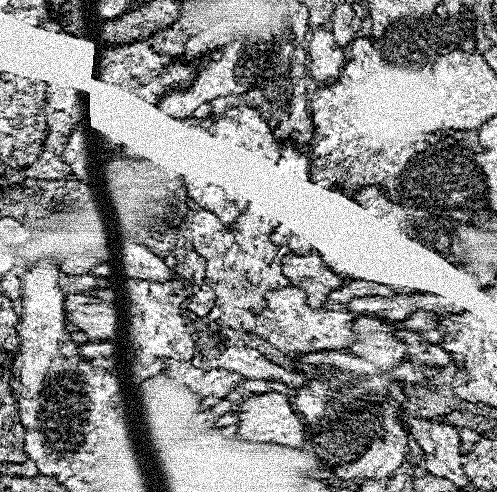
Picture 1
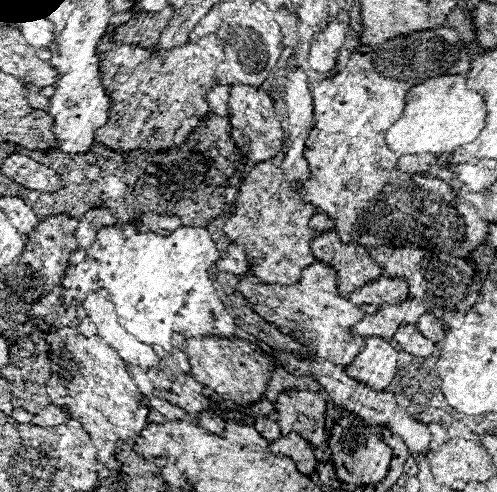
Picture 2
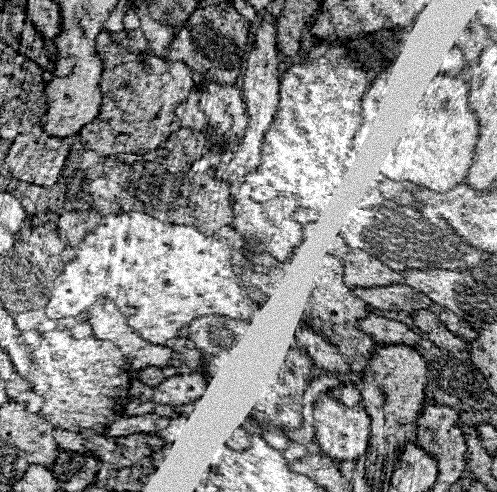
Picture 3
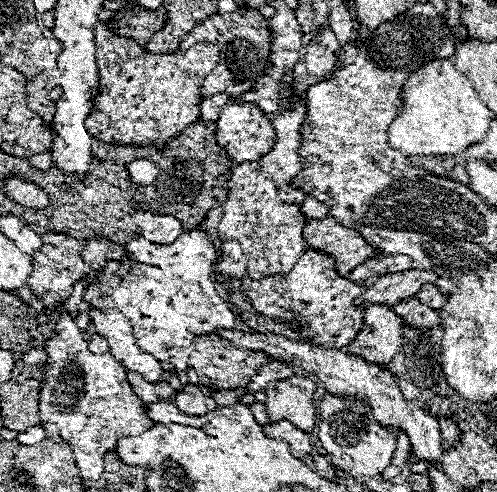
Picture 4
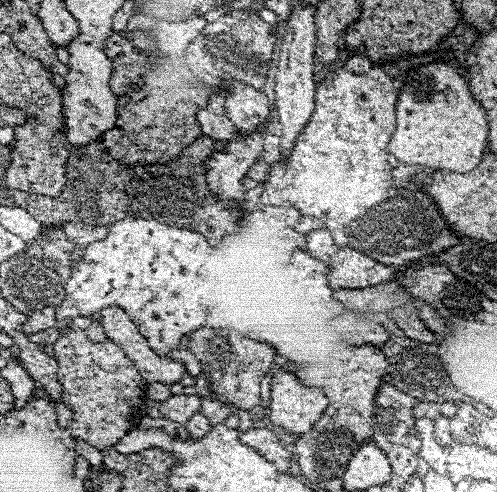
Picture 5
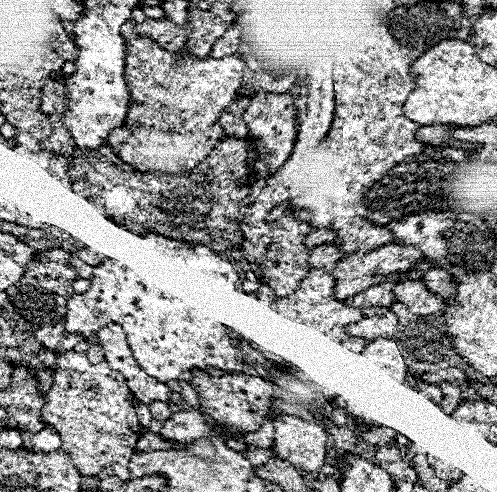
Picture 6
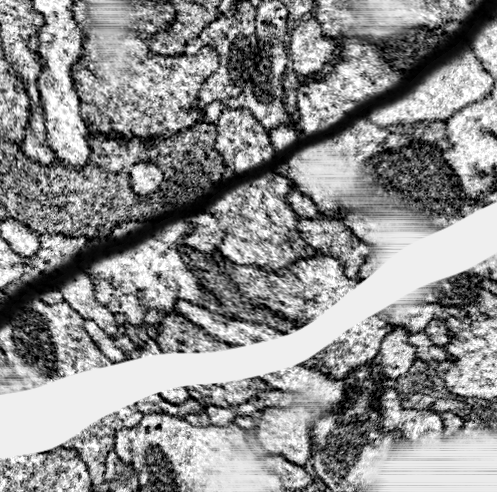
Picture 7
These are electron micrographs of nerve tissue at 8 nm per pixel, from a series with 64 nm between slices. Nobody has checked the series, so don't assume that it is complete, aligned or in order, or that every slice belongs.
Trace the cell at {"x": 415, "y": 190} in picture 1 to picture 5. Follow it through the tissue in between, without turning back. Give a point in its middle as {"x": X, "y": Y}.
{"x": 341, "y": 171}

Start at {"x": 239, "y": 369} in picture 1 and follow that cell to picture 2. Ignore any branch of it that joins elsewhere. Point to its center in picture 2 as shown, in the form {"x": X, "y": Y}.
{"x": 378, "y": 409}

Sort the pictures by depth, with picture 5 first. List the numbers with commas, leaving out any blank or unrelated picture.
5, 3, 6, 2, 4, 7, 1

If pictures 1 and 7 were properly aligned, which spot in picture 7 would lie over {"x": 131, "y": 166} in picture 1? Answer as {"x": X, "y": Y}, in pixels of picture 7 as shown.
{"x": 174, "y": 130}

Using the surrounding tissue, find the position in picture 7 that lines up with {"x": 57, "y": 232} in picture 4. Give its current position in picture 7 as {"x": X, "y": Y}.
{"x": 54, "y": 235}

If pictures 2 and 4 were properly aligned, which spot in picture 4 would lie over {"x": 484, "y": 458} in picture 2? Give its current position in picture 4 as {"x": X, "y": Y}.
{"x": 495, "y": 457}

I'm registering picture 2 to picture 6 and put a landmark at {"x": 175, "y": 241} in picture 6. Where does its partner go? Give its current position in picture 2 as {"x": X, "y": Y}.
{"x": 158, "y": 220}

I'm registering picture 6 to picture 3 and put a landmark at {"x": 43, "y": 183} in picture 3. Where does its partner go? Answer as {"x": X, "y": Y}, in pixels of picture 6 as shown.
{"x": 39, "y": 226}

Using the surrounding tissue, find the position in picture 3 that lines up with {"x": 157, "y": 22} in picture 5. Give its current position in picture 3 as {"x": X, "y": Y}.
{"x": 147, "y": 20}

